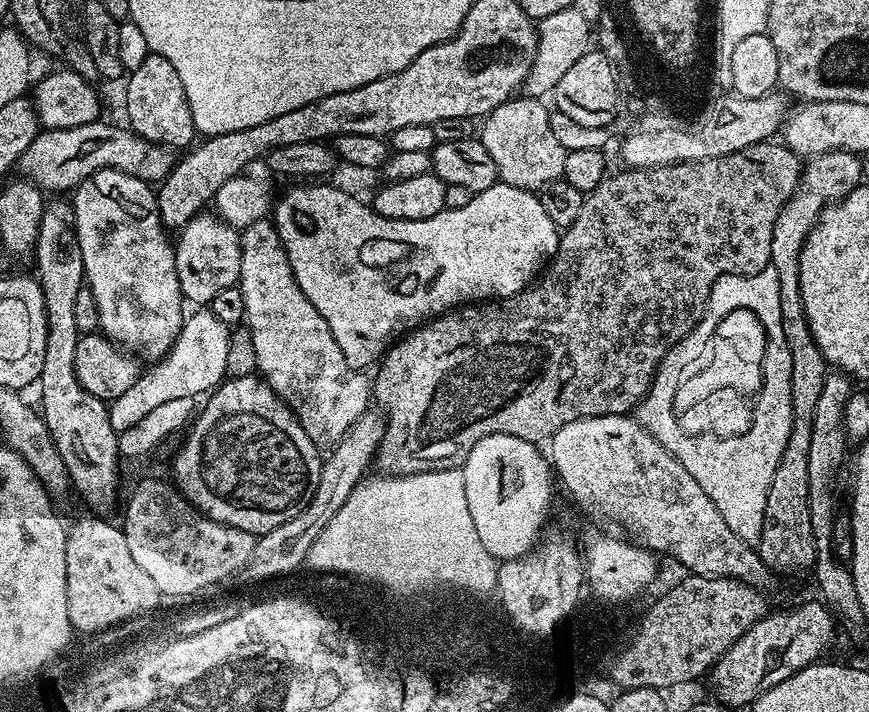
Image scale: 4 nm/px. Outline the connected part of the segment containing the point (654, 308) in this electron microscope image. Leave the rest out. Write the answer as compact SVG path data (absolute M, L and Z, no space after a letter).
M765 142L746 146L746 150L738 150L722 158L691 160L657 168L628 168L623 171L616 172L613 176L612 173L605 175L601 183L585 195L582 211L570 227L563 229L556 255L539 279L513 296L501 296L487 302L473 302L453 308L401 335L384 353L375 369L376 380L374 376L374 400L381 404L379 407L386 417L382 442L374 461L376 468L388 472L389 477L460 468L466 462L470 450L474 450L474 446L478 446L478 442L490 434L510 434L540 446L550 441L562 426L575 419L596 415L629 415L648 395L652 379L656 377L658 366L666 354L675 344L682 342L682 338L686 338L686 334L690 334L704 317L714 282L723 276L758 274L771 265L770 238L774 234L774 222L778 222L782 206L800 186L802 160L783 142Z

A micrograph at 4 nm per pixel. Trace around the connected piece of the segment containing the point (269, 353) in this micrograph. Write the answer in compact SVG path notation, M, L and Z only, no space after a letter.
M268 218L250 222L250 226L240 232L240 245L242 266L238 286L242 290L242 302L246 302L244 319L254 338L254 354L259 375L276 391L277 397L288 405L298 418L302 430L306 430L308 437L317 446L337 444L348 433L352 423L363 412L369 411L369 377L367 380L363 371L350 367L342 350L338 350L338 342L334 342L334 334L330 334L330 326L326 326L326 318L322 318L322 314L314 310L310 298L302 294L294 278L294 270L290 270L290 262L276 233L275 223Z

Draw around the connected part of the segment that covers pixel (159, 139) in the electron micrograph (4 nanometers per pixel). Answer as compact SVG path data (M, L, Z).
M150 54L146 62L138 66L138 70L127 73L127 80L128 85L124 88L124 108L128 111L127 127L150 142L173 150L187 149L197 139L194 118L190 114L188 90L182 86L178 70L174 70L174 66L166 62L166 58Z

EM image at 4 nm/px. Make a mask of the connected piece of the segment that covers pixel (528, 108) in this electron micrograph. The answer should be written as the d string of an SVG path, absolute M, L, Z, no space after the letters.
M517 94L483 117L484 125L478 128L480 144L493 158L499 179L527 192L536 192L561 179L568 156L554 130L550 130L550 108L544 103L535 96Z

